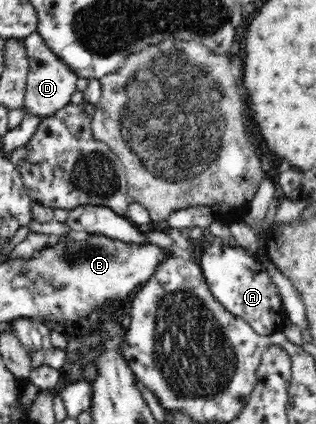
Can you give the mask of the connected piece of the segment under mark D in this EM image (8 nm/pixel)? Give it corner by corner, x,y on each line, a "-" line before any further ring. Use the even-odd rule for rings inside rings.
37,32
27,35
24,39
29,60
29,73
27,74
26,92
24,95
23,117
26,115
37,116
41,119
52,116
56,111
63,109
70,103
70,97
76,92
77,74
67,67
63,60
57,58
41,40

